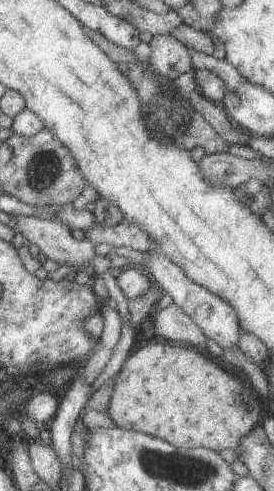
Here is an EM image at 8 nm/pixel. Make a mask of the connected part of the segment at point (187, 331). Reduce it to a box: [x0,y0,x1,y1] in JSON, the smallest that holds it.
[152,304,209,348]

